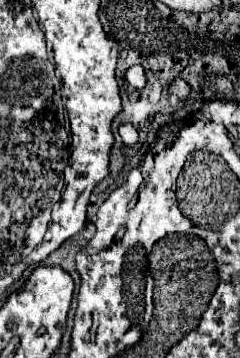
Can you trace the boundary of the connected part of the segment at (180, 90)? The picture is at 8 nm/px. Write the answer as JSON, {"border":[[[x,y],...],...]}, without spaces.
{"border":[[[175,78],[175,80],[171,80],[169,94],[175,96],[179,102],[187,102],[187,100],[189,100],[189,94],[191,94],[191,86],[189,86],[189,82],[183,80],[183,78]]]}

